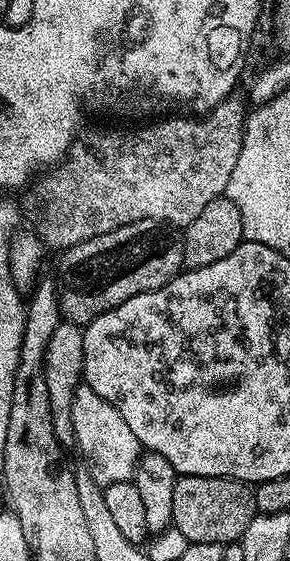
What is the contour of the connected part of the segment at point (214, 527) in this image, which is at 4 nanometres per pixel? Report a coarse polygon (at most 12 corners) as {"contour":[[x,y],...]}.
{"contour":[[180,476],[171,525],[190,544],[239,541],[254,492]]}

